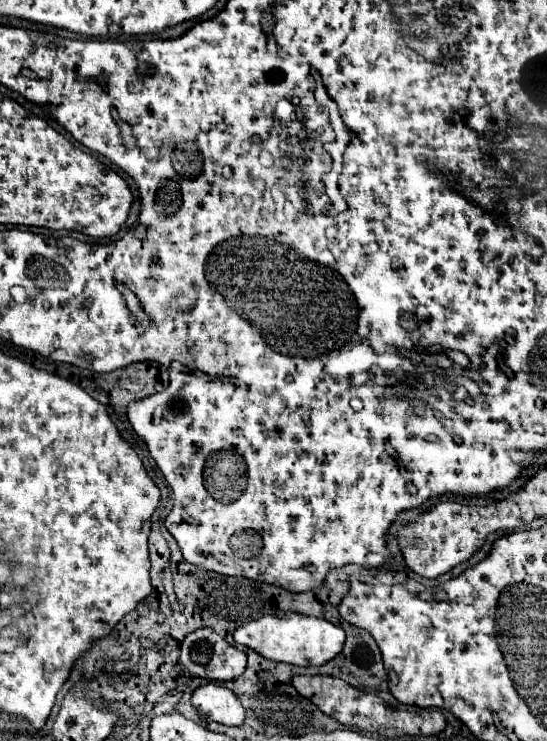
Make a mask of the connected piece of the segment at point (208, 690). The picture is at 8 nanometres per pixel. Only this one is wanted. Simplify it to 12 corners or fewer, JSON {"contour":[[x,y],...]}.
{"contour":[[206,683],[192,693],[202,717],[242,725],[246,711],[230,689]]}

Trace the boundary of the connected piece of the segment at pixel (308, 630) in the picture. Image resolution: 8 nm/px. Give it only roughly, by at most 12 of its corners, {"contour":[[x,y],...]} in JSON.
{"contour":[[300,613],[266,615],[234,633],[270,661],[324,665],[344,629]]}

